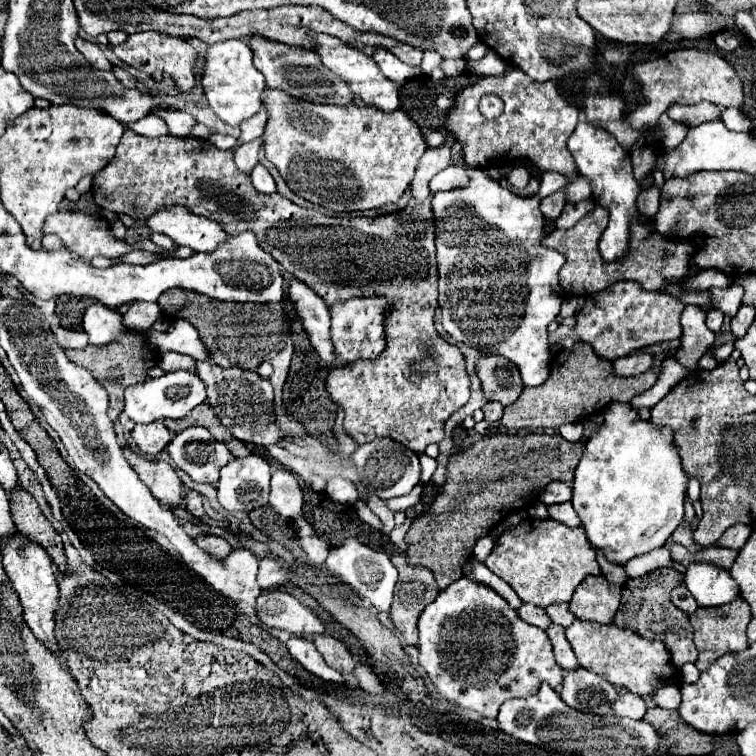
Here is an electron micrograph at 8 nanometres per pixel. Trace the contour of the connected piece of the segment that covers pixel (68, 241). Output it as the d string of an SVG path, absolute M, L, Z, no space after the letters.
M57 212L57 214L51 214L45 218L45 224L43 224L43 234L55 234L59 236L61 244L85 258L85 260L91 260L95 256L107 256L107 258L119 258L121 254L127 254L131 250L145 250L151 253L161 252L161 250L168 254L167 250L161 249L150 239L141 240L133 245L123 242L123 240L117 240L111 232L111 224L103 218L103 214L83 214L83 212Z

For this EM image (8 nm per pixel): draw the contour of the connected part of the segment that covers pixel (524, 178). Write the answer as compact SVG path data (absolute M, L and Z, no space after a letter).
M513 168L513 170L509 170L507 172L507 176L505 176L505 180L509 182L509 186L511 188L515 188L515 190L523 190L525 186L527 186L527 182L529 182L530 173L525 170L525 168Z

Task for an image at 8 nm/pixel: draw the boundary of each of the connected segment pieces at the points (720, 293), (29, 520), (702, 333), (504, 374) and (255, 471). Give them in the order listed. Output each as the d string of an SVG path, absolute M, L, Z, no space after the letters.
M731 284L727 288L709 288L707 292L713 308L721 310L725 316L731 316L731 318L737 314L743 298L743 288L739 284Z
M15 488L9 494L9 502L11 502L11 518L17 526L17 530L23 532L23 536L27 536L29 540L43 544L43 548L51 556L53 564L59 570L65 570L67 564L65 564L61 536L55 532L51 522L41 514L39 506L29 496L29 492L25 492L23 488Z
M687 306L683 310L681 328L681 348L673 356L683 368L697 370L699 358L713 348L715 334L705 326L705 312L699 306Z
M499 354L479 358L475 362L475 370L487 400L497 400L509 406L523 392L523 382L517 366Z
M255 454L247 458L233 458L221 468L217 500L229 512L249 512L253 508L267 506L267 498L271 492L269 480L271 466L265 458Z

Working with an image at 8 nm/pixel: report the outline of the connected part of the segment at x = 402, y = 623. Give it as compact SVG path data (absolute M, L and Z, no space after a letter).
M403 564L397 570L399 580L395 586L391 618L403 632L407 644L417 644L417 618L423 608L435 600L439 586L433 578L433 572L425 566Z

